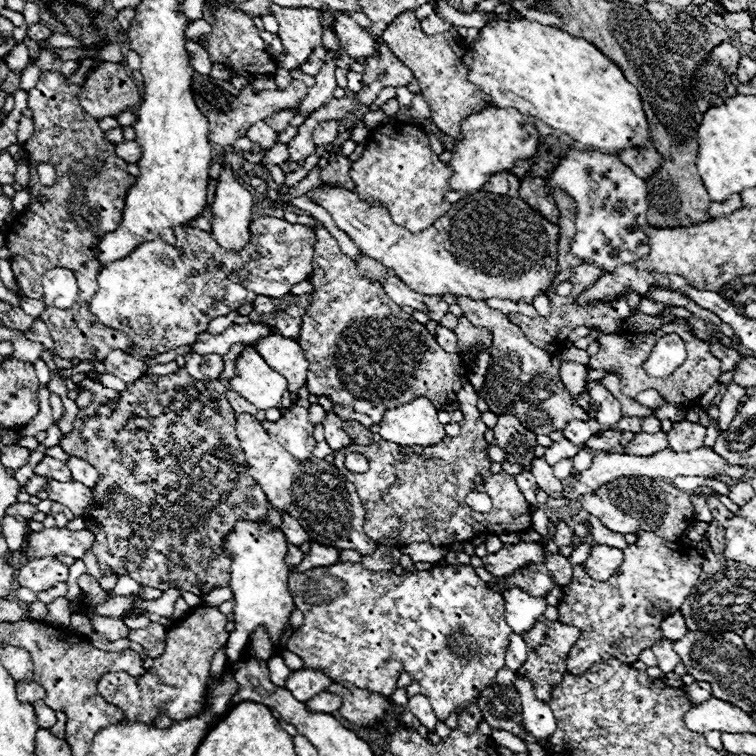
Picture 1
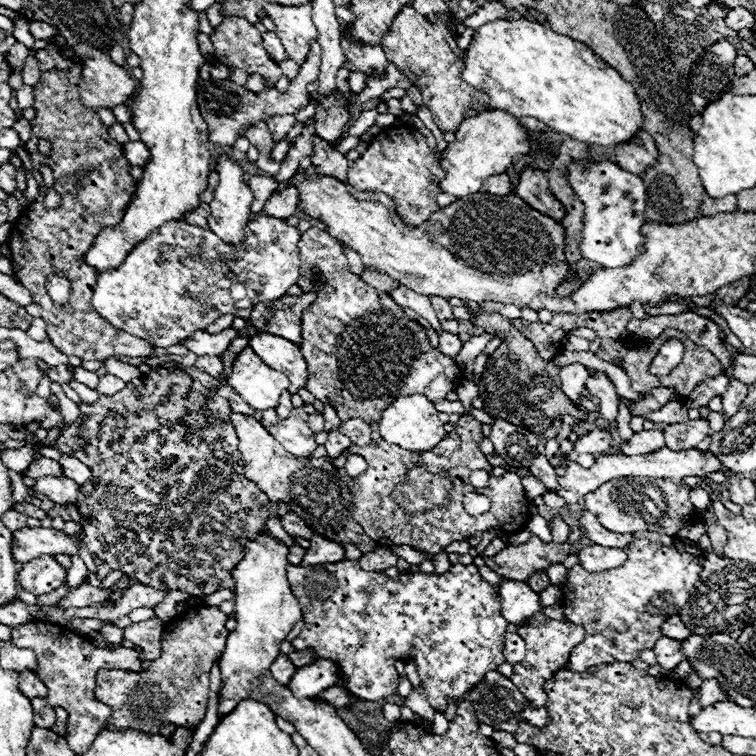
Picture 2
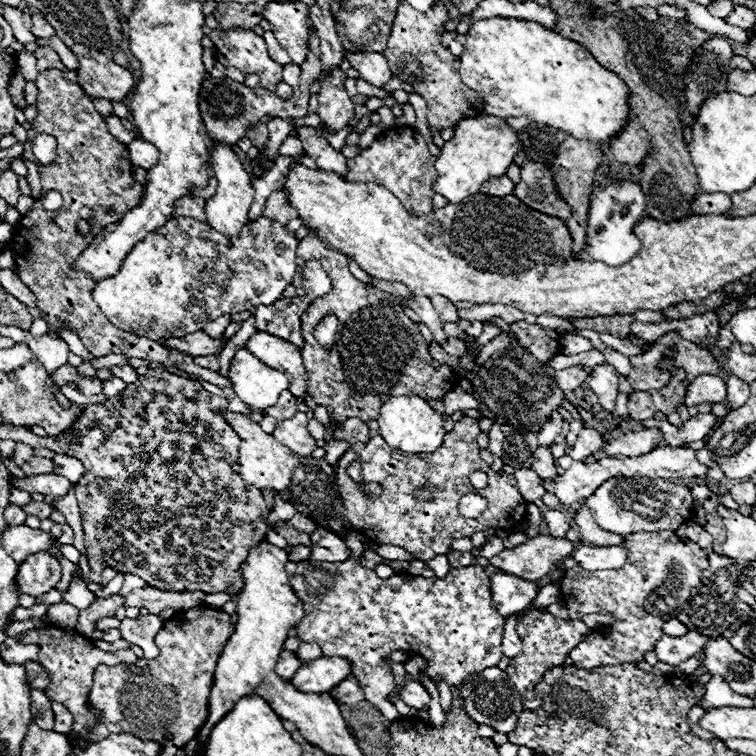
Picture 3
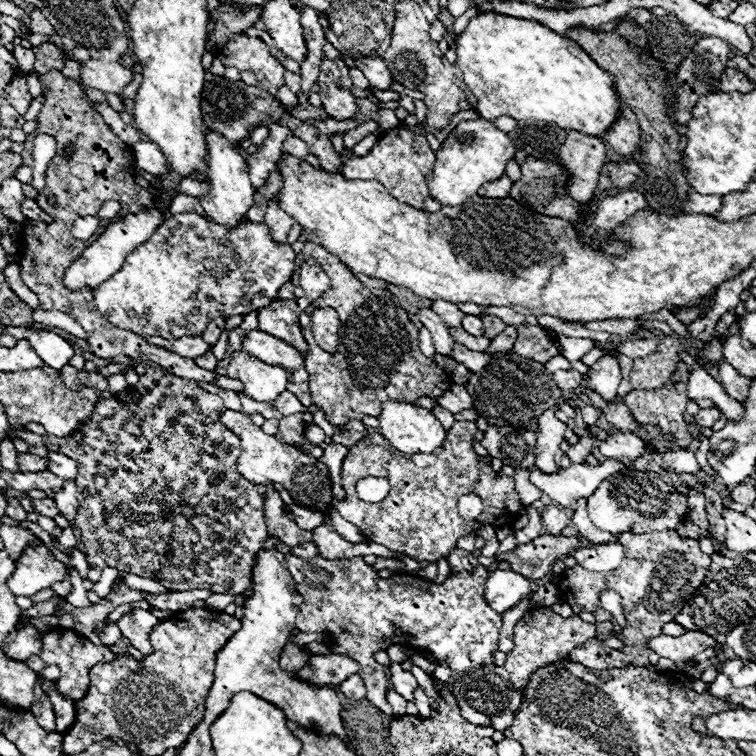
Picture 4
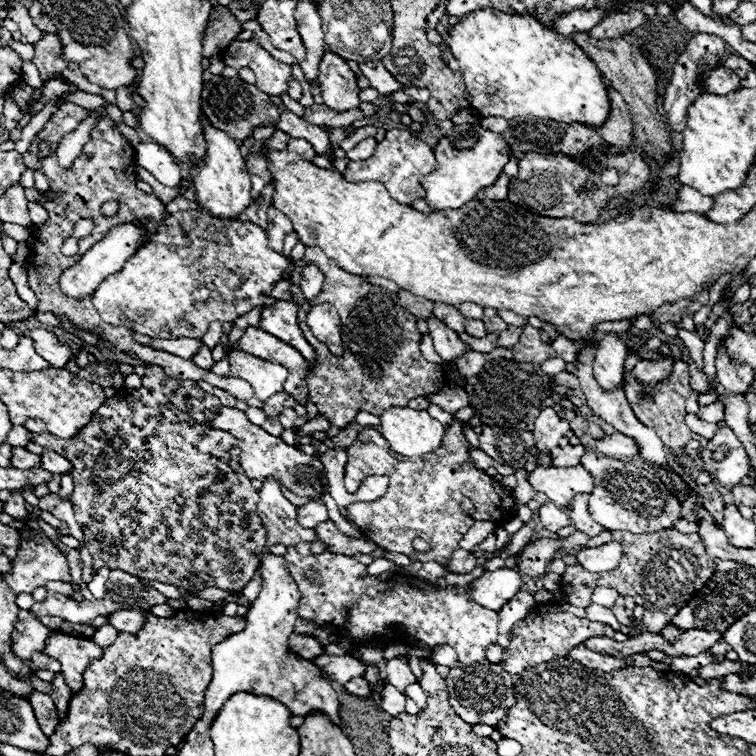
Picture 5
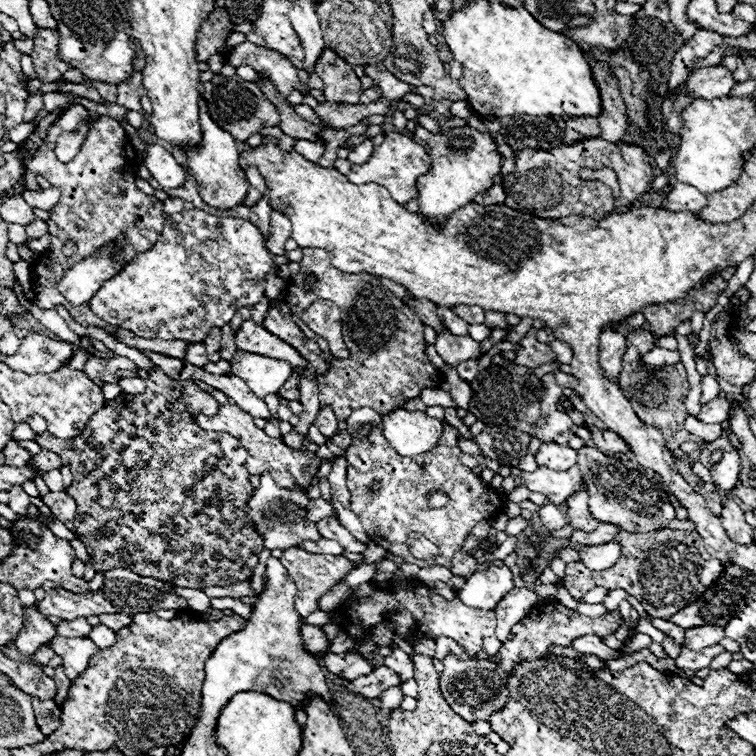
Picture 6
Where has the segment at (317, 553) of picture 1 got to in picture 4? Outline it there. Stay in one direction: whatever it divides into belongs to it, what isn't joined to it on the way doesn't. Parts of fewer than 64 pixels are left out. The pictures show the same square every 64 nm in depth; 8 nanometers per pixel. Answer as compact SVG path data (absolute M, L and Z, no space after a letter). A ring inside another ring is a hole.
M322 524L320 528L314 528L312 534L314 534L312 542L318 548L318 556L328 558L328 560L348 560L348 558L366 556L366 554L376 554L380 558L402 558L404 556L400 552L394 552L394 550L384 548L374 542L350 544L334 530L332 524Z

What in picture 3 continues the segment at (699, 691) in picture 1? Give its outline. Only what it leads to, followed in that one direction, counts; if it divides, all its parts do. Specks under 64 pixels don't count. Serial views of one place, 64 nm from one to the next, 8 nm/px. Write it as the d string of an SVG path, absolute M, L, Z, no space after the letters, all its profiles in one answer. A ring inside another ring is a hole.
M712 676L710 682L704 684L704 696L702 696L702 704L704 708L712 708L712 706L738 706L738 708L752 708L754 700L748 696L736 696L728 684L724 682L724 678L720 676Z

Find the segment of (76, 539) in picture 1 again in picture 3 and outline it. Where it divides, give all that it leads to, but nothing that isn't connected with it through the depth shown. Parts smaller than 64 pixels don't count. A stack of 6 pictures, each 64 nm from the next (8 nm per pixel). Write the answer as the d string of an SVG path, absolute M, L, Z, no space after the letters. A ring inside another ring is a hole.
M20 526L20 528L8 528L4 532L4 546L8 550L8 554L22 564L30 554L38 554L38 552L48 552L52 546L56 546L56 540L50 532L44 532L40 528L28 528L28 526Z

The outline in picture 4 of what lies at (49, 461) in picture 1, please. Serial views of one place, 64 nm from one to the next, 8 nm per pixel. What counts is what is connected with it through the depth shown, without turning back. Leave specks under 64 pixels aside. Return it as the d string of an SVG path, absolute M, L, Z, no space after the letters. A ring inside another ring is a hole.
M18 454L18 468L22 472L44 472L48 470L48 460L34 454Z

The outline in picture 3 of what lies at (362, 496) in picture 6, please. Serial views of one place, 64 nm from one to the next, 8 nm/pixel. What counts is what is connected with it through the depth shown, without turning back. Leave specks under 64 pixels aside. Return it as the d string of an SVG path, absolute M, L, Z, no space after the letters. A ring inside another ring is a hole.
M462 418L454 422L454 430L446 433L444 444L440 444L436 452L404 454L388 446L382 436L370 438L368 444L350 446L338 464L348 466L358 458L362 462L362 482L378 482L382 494L366 496L360 490L360 484L354 482L346 470L336 472L346 520L374 544L402 546L422 562L428 562L438 554L448 554L452 540L472 536L474 532L484 532L488 528L514 530L522 520L526 520L526 502L518 492L514 474L500 476L480 458L480 448L476 444L478 434L478 420ZM474 470L484 470L488 474L486 488L472 488L468 476ZM468 492L480 494L488 500L488 508L478 518L462 518L458 512L458 500Z

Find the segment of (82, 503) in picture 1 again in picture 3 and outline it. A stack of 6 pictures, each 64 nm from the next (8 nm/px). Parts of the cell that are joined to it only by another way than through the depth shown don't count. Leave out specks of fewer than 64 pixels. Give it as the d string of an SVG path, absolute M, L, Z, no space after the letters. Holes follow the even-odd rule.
M48 474L48 476L34 476L34 478L22 478L14 482L16 488L22 488L26 492L40 492L40 494L48 494L52 498L60 498L66 496L72 488L72 482L58 476L58 474Z

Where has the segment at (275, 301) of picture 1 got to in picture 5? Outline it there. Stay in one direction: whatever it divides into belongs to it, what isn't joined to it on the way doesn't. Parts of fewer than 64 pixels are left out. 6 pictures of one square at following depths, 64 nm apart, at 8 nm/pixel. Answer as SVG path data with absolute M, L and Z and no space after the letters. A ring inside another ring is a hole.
M276 300L270 306L262 308L260 314L260 328L286 344L292 344L308 362L314 360L314 348L306 342L302 336L302 330L298 328L298 302L290 300Z

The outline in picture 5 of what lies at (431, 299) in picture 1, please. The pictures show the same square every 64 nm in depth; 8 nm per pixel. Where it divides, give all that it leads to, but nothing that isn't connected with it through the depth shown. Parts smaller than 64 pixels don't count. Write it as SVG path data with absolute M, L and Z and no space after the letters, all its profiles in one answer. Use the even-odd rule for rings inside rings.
M434 304L434 316L438 320L444 320L444 324L448 324L448 328L452 328L454 332L462 332L464 330L464 316L450 304Z

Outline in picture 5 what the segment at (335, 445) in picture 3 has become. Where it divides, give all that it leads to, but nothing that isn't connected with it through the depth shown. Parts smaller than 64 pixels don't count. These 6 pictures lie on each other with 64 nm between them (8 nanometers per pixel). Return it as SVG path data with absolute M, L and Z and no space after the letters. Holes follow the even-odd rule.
M334 448L328 450L324 456L320 456L320 462L326 468L326 478L328 478L328 492L336 500L340 512L344 514L344 508L352 504L356 498L354 494L348 494L344 488L344 464L346 464L346 450Z

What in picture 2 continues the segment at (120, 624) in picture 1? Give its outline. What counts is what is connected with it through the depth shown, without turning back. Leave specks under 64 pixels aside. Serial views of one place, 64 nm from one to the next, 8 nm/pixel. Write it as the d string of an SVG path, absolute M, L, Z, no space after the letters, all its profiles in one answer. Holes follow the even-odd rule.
M104 622L104 624L102 624L102 628L100 628L100 634L102 634L102 638L104 638L106 642L116 644L116 642L122 642L124 628L114 626L114 624L110 624L110 622Z

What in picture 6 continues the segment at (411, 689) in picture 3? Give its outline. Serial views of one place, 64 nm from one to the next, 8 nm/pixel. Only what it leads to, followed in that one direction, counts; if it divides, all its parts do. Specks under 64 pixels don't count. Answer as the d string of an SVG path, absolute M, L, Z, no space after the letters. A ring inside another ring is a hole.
M392 644L392 654L384 658L384 666L388 666L390 670L394 670L400 676L400 684L404 684L406 680L414 678L414 664L410 660L410 656L406 652L402 652L396 644Z

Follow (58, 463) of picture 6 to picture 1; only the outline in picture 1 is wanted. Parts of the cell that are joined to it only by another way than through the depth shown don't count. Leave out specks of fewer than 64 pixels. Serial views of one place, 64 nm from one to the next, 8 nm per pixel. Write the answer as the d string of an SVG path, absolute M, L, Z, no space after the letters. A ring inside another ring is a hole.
M70 458L66 464L68 464L68 468L72 468L72 476L76 482L80 482L88 488L96 488L96 484L100 482L100 474L92 464L88 464L80 458Z

